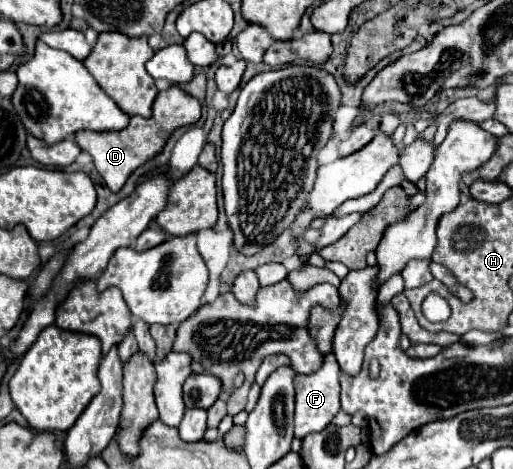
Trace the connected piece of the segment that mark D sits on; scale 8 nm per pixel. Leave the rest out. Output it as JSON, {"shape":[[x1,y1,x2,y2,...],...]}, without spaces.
{"shape":[[171,85,167,91,161,91,157,97,155,97,155,103,153,103,153,115,149,119,145,117,131,117,129,119,129,125,121,131,115,131,115,133,91,133,91,131,79,131,75,135,75,143,87,151,91,157,93,157,93,163,95,163,95,169,101,173,101,177,105,179,107,187,111,191,119,191,123,187,123,183,127,181,127,177,139,167,143,165,149,157,157,155,167,137,173,133,175,127,181,127,181,125,193,125,197,119,201,117,201,105,195,97,183,93,179,87]]}

